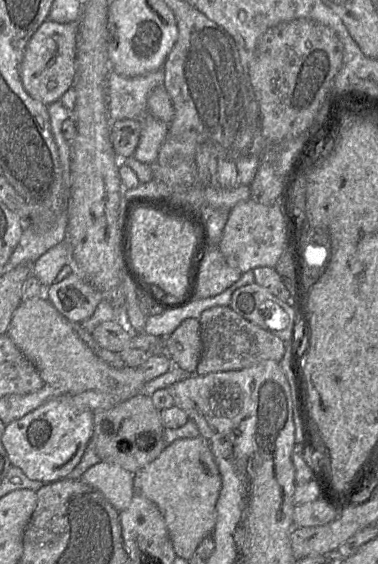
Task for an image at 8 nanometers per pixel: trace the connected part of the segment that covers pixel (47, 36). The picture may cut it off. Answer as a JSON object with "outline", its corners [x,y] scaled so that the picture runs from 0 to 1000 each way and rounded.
{"outline":[[[119,35],[77,69],[53,117],[53,138],[69,163],[90,176],[132,186],[161,177],[167,167],[193,154],[201,135],[201,76],[206,59],[206,37],[185,41],[156,41]]]}

